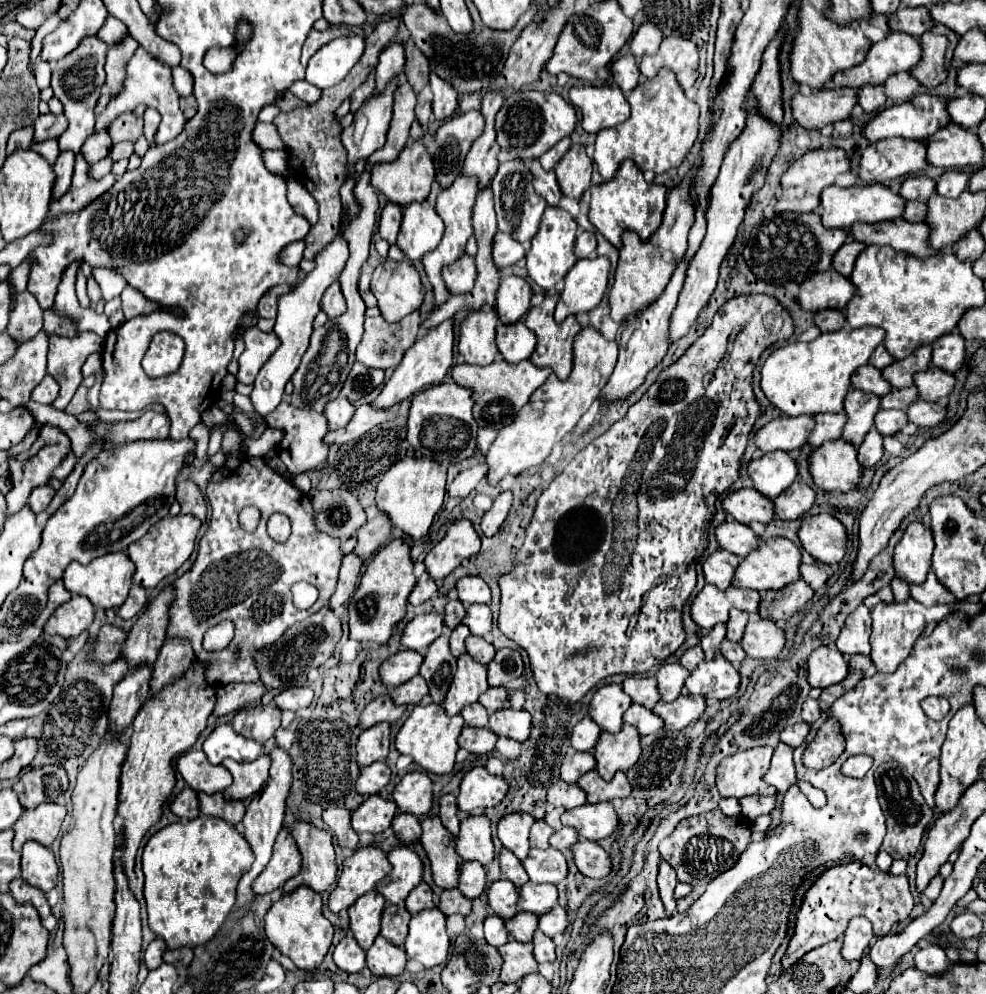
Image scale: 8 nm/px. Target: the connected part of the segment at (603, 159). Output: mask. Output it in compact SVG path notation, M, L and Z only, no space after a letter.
M661 69L657 77L635 87L627 101L631 105L631 117L617 127L597 133L593 161L597 163L601 177L605 181L615 177L625 159L635 161L641 171L651 169L655 173L665 173L679 167L699 133L699 105L685 97L675 73L671 69Z

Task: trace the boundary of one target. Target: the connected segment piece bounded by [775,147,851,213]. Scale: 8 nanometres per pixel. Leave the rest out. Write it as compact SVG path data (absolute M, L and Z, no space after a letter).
M815 149L805 153L801 159L797 159L781 177L781 197L775 203L775 211L799 211L799 213L807 213L807 211L815 211L819 207L819 197L821 197L821 189L829 187L837 175L849 171L849 157L843 149Z

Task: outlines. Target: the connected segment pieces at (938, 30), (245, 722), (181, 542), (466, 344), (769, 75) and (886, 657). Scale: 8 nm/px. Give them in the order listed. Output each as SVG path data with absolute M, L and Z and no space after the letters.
M935 23L927 33L921 35L923 59L911 69L911 75L925 87L933 89L947 79L951 57L955 45L959 43L959 35L955 35L945 25Z
M253 705L239 711L233 719L237 735L265 743L281 727L281 711L275 705Z
M191 515L163 517L161 521L157 521L139 541L131 543L131 547L127 549L129 559L137 567L137 571L133 575L133 581L137 585L143 585L145 589L153 589L167 575L173 575L189 559L189 555L193 551L193 545L195 545L195 539L197 539L199 527L201 527L201 521L197 517L191 517Z
M483 307L479 311L471 311L459 329L459 355L469 365L491 365L497 361L497 345L495 345L495 325L497 311L493 307Z
M781 29L777 37L767 45L763 53L761 69L753 81L757 107L773 123L781 123L783 119L783 99L781 99L783 87L781 87L781 71L779 71L779 53L781 53L783 37L785 37L785 29Z
M909 599L907 603L893 603L893 605L885 605L879 603L873 611L871 611L871 619L873 619L873 631L871 631L871 661L877 667L877 671L881 673L893 673L909 655L909 651L913 649L915 641L919 639L921 631L925 629L927 623L935 621L939 623L943 617L947 617L949 613L953 613L955 605L935 605L935 607L923 607L917 601Z

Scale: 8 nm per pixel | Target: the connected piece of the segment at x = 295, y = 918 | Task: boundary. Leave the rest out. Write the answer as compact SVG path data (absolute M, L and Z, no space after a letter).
M299 887L291 895L281 897L269 909L265 915L265 933L283 955L287 955L299 969L305 971L313 971L323 963L333 941L333 925L321 913L321 895L307 887Z

